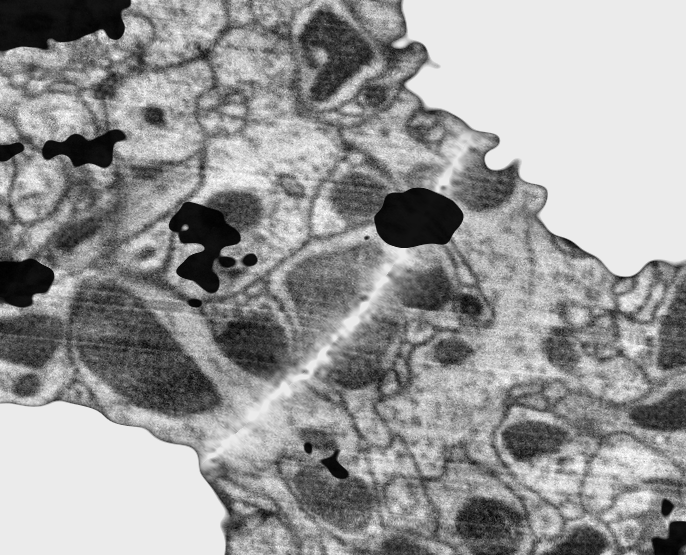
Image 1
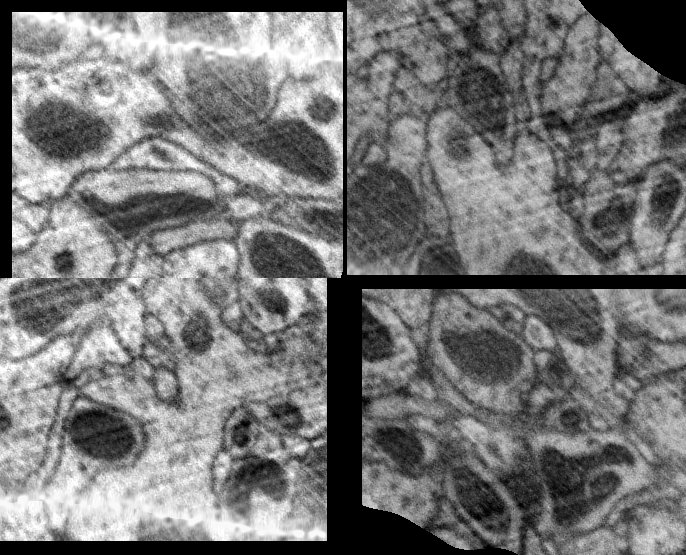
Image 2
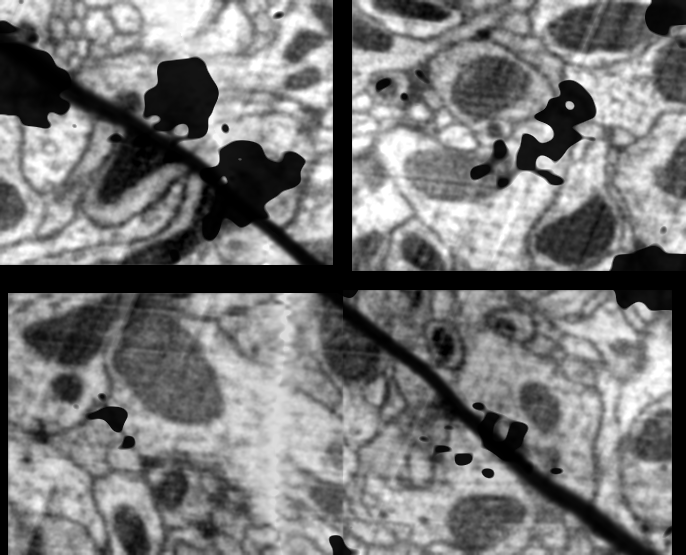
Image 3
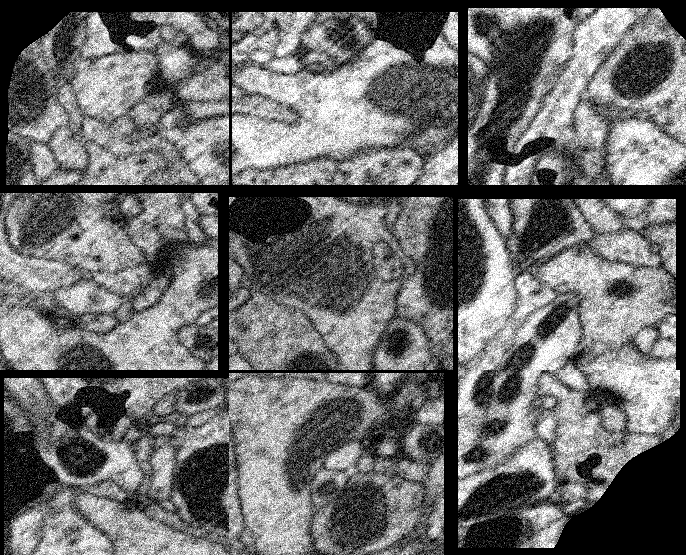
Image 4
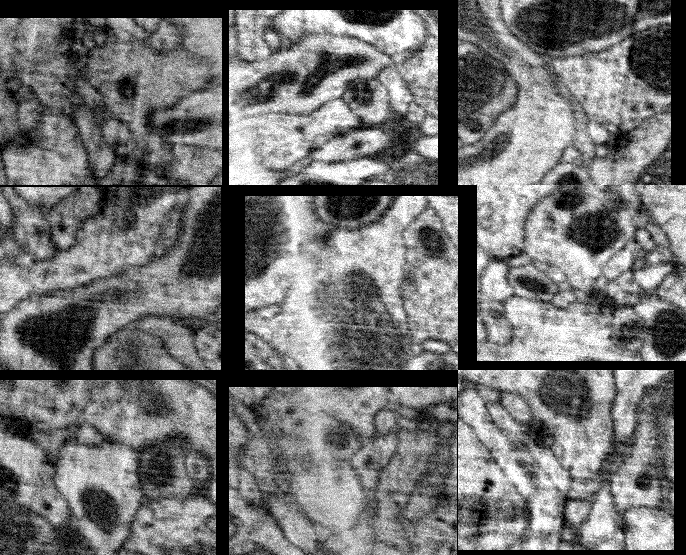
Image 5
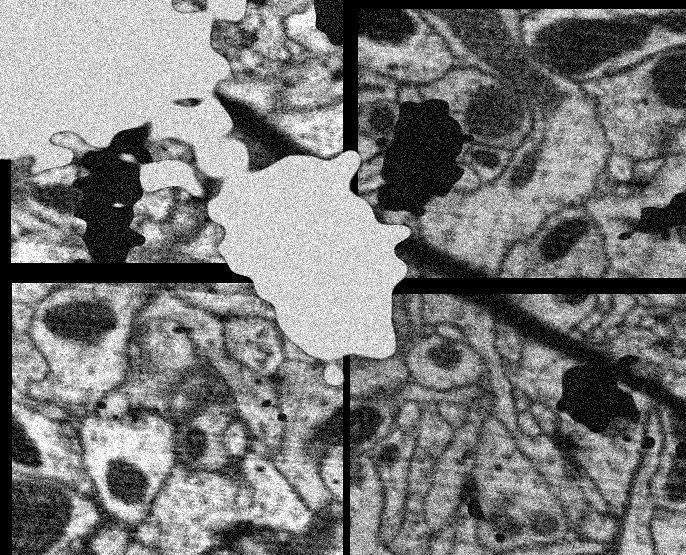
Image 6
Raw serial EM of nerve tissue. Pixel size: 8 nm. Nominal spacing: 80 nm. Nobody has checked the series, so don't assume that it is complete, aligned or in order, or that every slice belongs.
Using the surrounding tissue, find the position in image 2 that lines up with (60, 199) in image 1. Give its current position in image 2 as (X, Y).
(195, 244)

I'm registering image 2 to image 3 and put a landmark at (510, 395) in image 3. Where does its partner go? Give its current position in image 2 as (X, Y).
(216, 347)

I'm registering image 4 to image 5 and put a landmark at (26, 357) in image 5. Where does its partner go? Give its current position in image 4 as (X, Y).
(521, 14)

